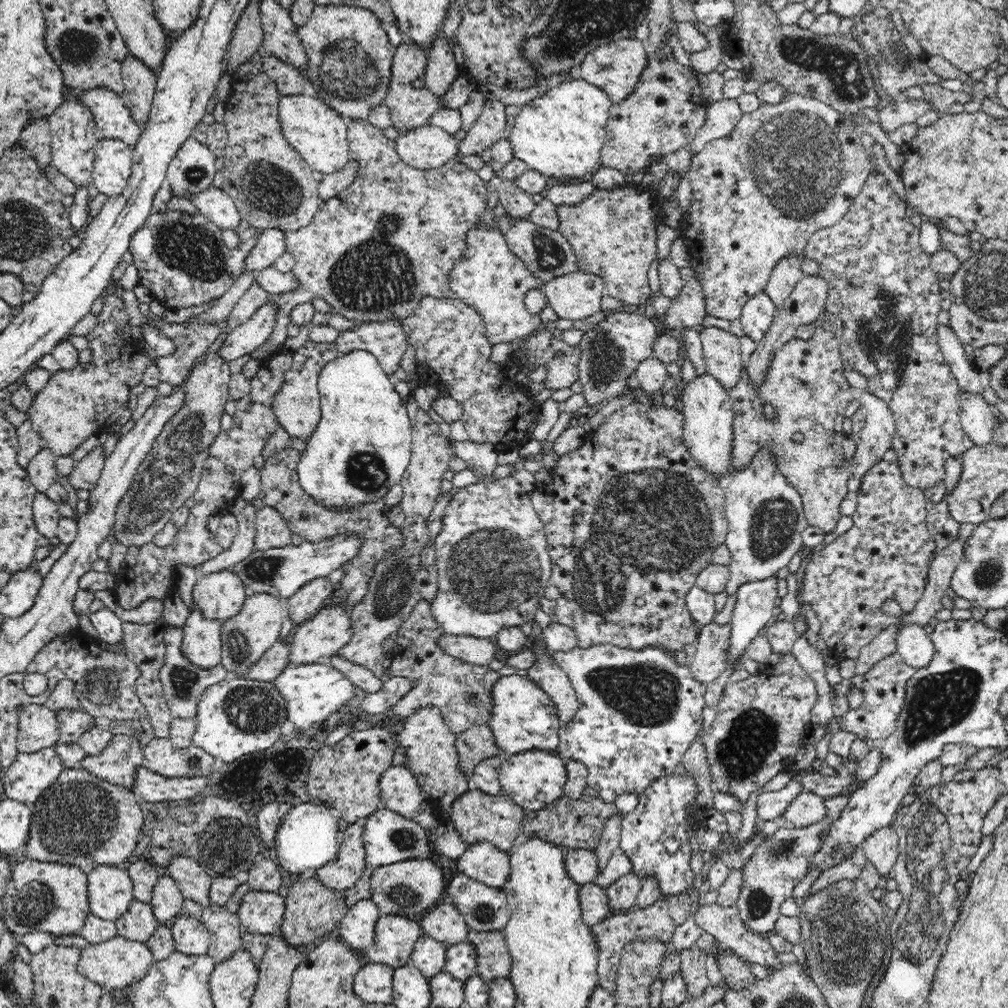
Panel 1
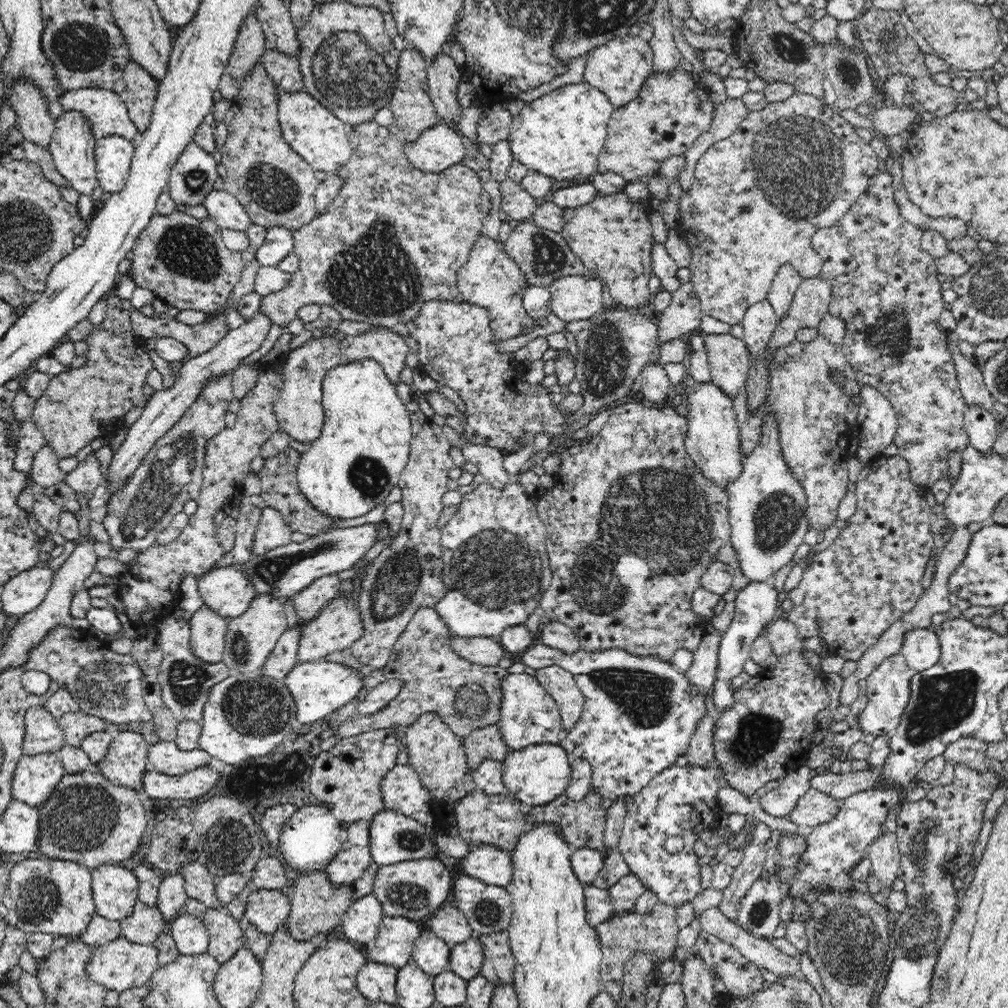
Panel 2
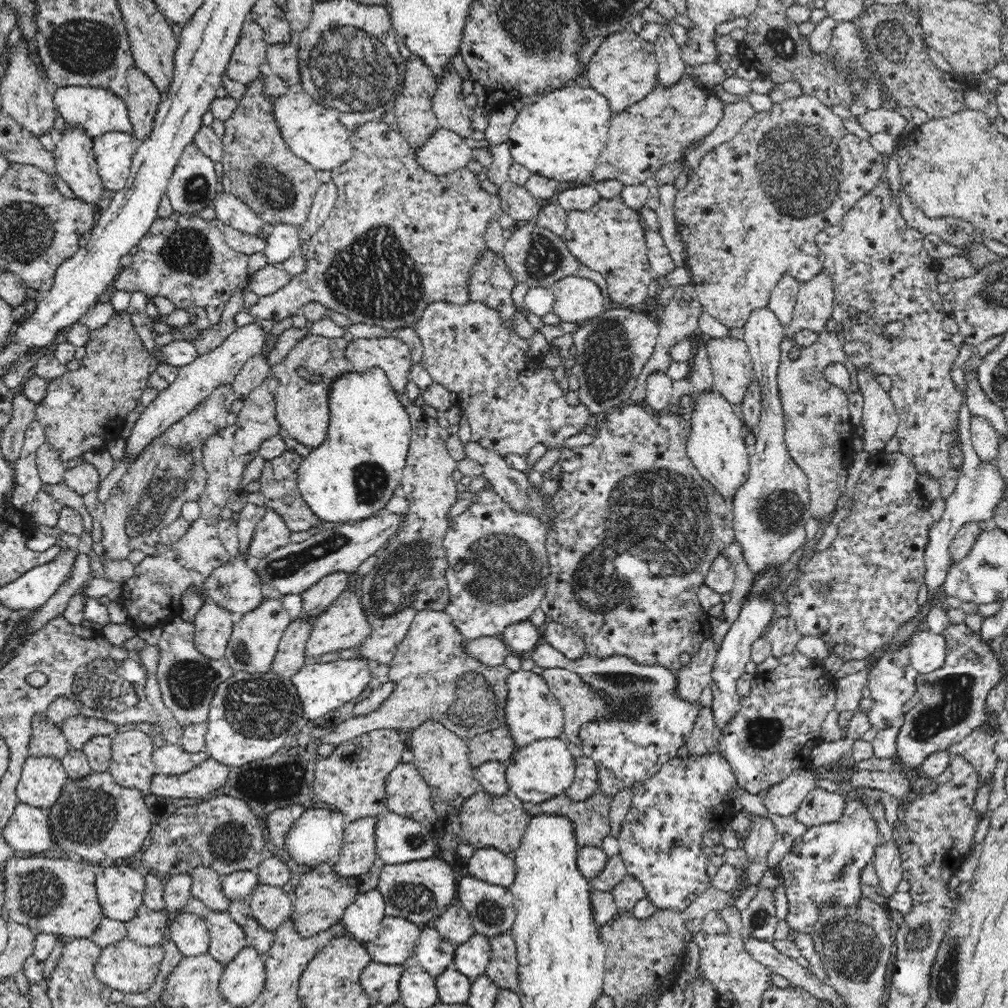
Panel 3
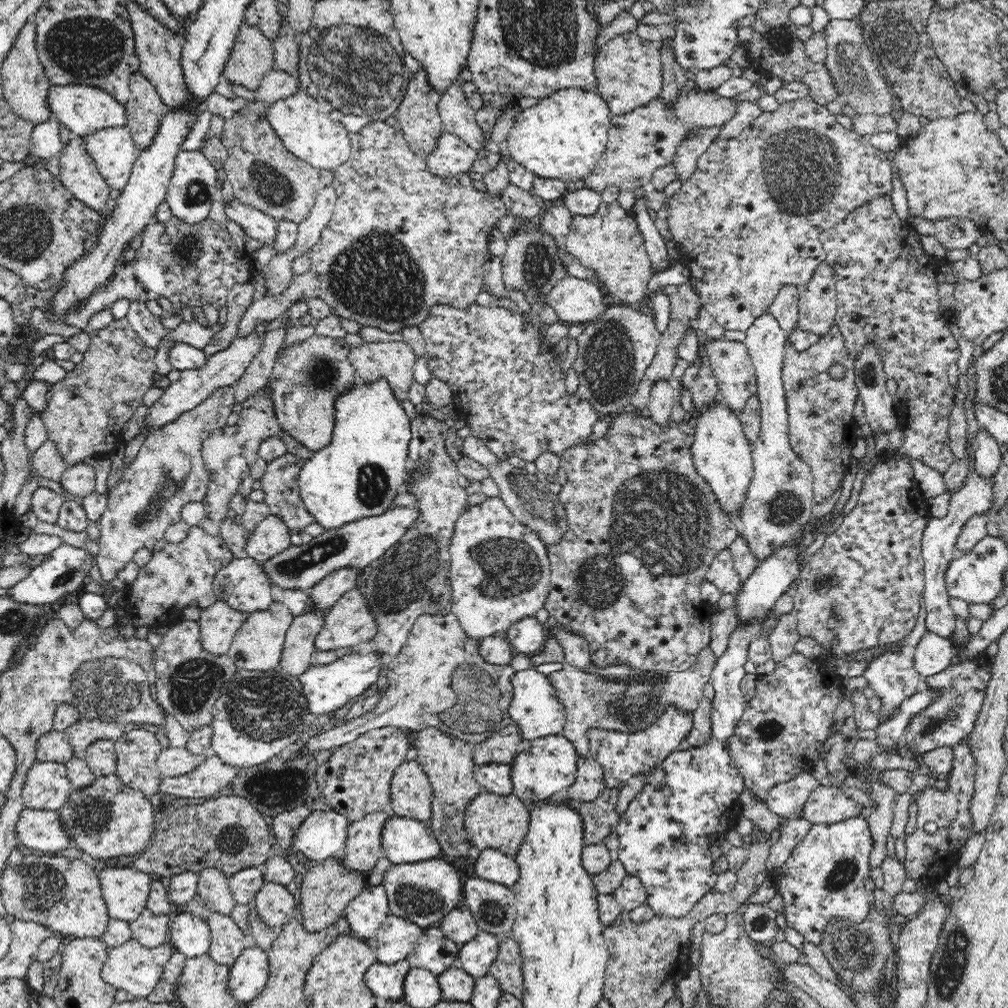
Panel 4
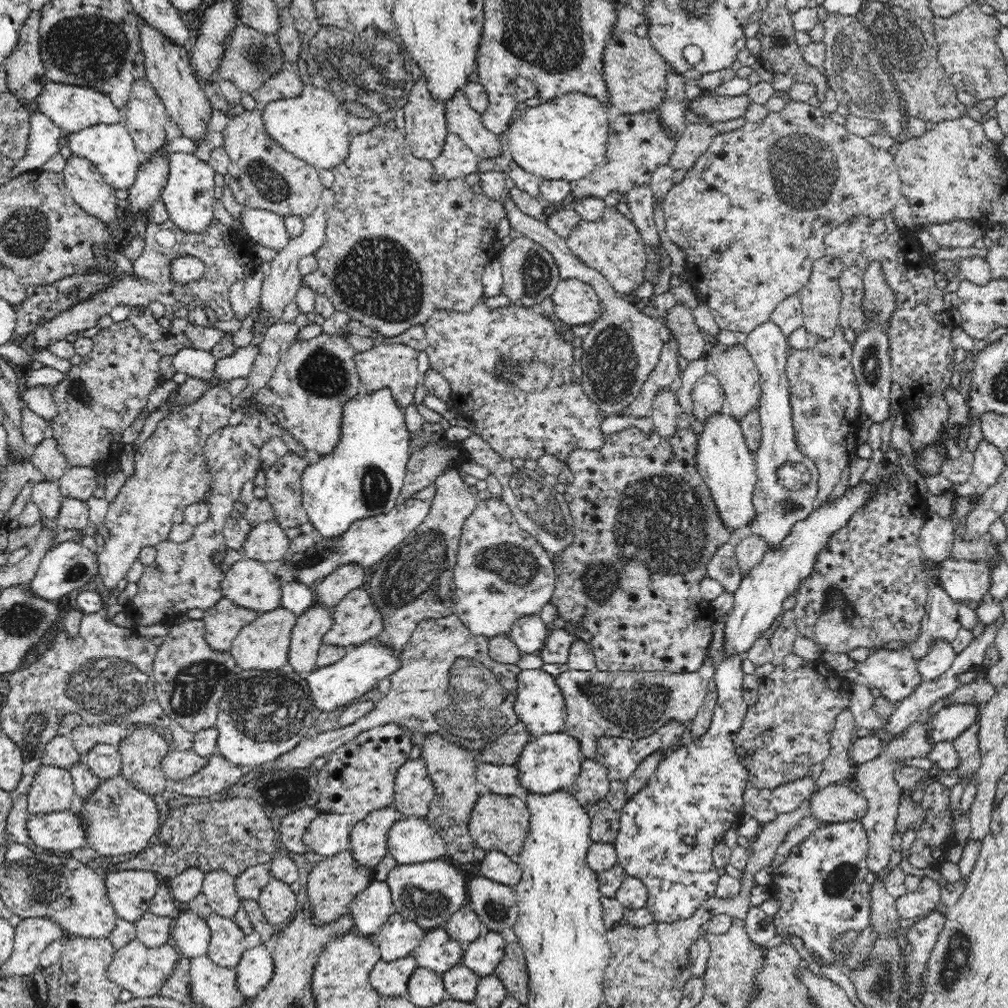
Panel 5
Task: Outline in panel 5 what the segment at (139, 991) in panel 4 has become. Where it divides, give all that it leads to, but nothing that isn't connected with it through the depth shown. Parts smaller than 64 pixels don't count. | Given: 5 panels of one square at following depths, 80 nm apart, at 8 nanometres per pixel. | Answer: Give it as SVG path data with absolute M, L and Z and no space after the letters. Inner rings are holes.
M136 938L131 940L126 946L117 949L108 967L107 975L114 984L132 992L133 998L151 997L159 994L160 989L163 988L169 976L174 972L181 956L171 942L158 948L148 948Z

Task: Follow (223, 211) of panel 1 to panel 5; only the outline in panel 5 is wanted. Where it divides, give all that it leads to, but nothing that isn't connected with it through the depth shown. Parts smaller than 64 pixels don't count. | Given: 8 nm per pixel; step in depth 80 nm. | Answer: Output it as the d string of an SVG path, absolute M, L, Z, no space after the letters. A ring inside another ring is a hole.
M246 207L241 217L248 236L257 244L279 251L292 239L286 229L286 216Z

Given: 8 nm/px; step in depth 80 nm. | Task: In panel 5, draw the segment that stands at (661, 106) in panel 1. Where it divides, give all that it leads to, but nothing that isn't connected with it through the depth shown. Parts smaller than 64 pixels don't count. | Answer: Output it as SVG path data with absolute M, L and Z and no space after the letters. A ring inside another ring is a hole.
M703 92L699 99L687 103L687 106L692 108L690 112L699 114L699 116L702 116L703 121L711 123L742 118L751 104L752 100L747 94L706 97L706 94ZM658 110L618 116L610 122L607 152L601 165L590 175L572 184L572 207L586 198L605 199L610 192L625 195L636 186L650 184L653 173L661 165L669 164L676 142L660 127Z

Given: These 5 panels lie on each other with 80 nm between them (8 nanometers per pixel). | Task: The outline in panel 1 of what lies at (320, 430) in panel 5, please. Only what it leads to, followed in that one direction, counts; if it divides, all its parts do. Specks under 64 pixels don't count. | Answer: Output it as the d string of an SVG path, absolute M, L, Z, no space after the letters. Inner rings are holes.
M306 341L300 348L292 352L290 368L285 372L280 390L273 398L273 411L279 420L280 427L285 429L294 439L308 441L316 432L317 424L320 422L320 402L318 379L321 370L341 354L336 348L335 341L319 343Z

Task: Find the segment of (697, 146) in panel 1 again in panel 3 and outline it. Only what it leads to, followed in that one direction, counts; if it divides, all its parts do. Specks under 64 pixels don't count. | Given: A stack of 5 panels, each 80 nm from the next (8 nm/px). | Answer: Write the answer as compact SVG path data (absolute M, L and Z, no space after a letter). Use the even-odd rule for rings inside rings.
M743 100L734 103L726 103L723 119L718 123L710 135L707 135L700 148L692 150L688 154L688 165L692 172L697 170L701 159L716 146L729 142L740 132L740 129L757 113L757 110L750 104L750 101Z

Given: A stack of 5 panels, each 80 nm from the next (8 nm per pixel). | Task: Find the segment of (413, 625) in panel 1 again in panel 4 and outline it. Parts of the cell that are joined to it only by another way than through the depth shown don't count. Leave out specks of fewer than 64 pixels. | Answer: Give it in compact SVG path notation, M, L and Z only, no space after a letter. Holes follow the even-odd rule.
M453 613L442 616L422 614L422 617L414 622L411 634L400 653L389 659L387 663L385 676L389 685L378 705L362 716L340 722L332 729L310 737L310 742L304 745L306 750L294 754L300 754L303 757L306 753L316 754L321 750L333 751L339 746L356 740L366 731L383 726L395 726L409 733L434 727L448 736L463 740L472 746L477 745L479 741L484 741L492 734L514 724L509 715L509 707L513 698L515 672L516 670L511 665L496 665L482 659L480 639L466 635Z

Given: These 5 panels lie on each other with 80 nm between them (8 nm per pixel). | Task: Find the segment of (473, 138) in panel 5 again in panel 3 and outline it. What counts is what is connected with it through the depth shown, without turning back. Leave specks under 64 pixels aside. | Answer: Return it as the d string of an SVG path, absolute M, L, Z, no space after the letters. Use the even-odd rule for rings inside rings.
M452 69L441 81L437 81L437 91L432 99L433 111L440 128L448 129L467 139L474 136L472 109L463 97L463 79Z

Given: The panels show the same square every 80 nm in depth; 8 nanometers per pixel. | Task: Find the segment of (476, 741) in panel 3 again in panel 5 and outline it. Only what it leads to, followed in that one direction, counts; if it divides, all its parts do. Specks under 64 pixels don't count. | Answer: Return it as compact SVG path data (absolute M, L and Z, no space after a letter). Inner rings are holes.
M518 721L503 735L483 748L483 751L477 755L478 763L514 765L520 760L523 748L532 738L527 726L522 721Z

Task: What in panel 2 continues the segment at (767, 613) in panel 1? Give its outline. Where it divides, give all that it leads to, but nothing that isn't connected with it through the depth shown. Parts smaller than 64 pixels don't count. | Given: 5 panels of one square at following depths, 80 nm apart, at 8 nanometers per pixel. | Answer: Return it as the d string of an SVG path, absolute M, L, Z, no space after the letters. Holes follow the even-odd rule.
M772 581L751 582L744 589L737 592L735 598L736 615L730 624L730 628L721 636L716 681L710 689L710 695L714 700L718 714L734 706L734 690L730 688L730 682L740 672L744 671L745 663L750 659L750 650L754 640L761 636L762 631L767 628L770 622L774 621L780 601L780 594L776 591Z

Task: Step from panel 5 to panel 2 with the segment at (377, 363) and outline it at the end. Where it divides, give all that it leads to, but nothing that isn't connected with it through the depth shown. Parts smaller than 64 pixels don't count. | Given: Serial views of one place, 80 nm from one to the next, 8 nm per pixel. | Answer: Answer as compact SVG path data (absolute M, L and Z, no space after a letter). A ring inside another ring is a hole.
M375 327L373 331L360 336L348 335L341 340L341 353L347 362L372 359L382 365L386 376L398 386L400 373L407 367L409 346L394 333L395 329Z

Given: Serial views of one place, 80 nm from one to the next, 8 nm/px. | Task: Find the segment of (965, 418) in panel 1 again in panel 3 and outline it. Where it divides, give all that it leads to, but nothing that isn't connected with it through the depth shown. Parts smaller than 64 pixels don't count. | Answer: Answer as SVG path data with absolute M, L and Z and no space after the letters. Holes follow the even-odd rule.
M971 417L971 440L976 454L984 463L995 463L1000 438L986 419Z

